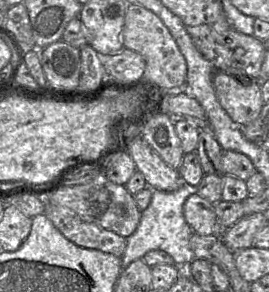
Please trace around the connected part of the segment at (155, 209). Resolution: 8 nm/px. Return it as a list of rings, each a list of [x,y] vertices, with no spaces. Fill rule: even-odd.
[[[186,184],[175,191],[153,190],[151,202],[142,211],[137,229],[126,238],[126,248],[121,257],[122,269],[126,268],[132,261],[143,258],[151,250],[167,252],[174,259],[174,265],[192,262],[195,257],[191,249],[190,239],[194,231],[187,223],[183,213],[184,203],[191,193],[192,188]]]

